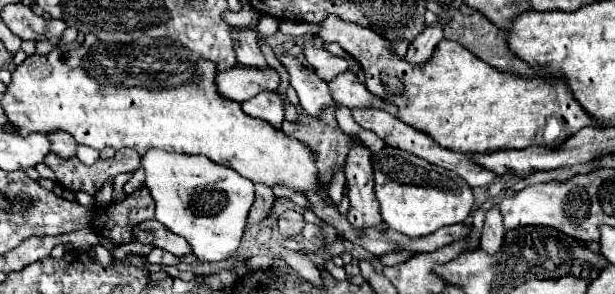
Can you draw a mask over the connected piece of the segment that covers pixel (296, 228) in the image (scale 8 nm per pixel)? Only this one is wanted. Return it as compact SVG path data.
M289 209L289 211L279 215L279 233L283 237L287 237L287 239L297 237L303 231L303 227L305 227L305 219L303 219L303 215L299 211Z

